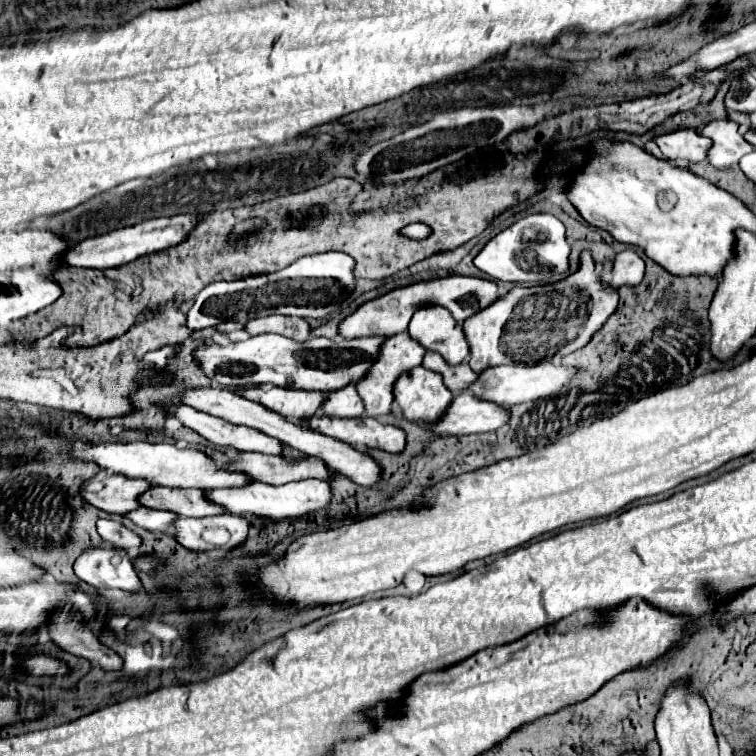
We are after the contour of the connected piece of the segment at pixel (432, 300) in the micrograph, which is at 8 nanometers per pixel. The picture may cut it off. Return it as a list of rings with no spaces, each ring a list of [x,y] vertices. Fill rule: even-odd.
[[[449,275],[441,279],[431,281],[419,281],[413,285],[397,287],[385,295],[379,295],[361,307],[357,307],[349,317],[345,317],[339,323],[339,335],[345,339],[353,337],[365,337],[365,335],[379,335],[379,337],[391,337],[395,333],[407,331],[407,325],[413,317],[413,313],[423,305],[441,305],[451,311],[453,319],[457,323],[463,323],[467,317],[479,313],[487,305],[491,305],[495,299],[499,299],[495,281],[479,279],[479,277],[465,277],[465,275]]]

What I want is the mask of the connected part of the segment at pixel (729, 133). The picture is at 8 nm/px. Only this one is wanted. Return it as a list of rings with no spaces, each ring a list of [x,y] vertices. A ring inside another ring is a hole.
[[[709,121],[699,135],[709,137],[713,141],[709,149],[709,161],[717,169],[729,169],[739,163],[739,159],[753,151],[753,147],[743,139],[743,135],[737,131],[737,123],[733,121]]]

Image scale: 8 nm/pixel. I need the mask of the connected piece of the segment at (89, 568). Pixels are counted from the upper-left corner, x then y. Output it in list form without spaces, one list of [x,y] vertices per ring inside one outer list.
[[[115,547],[85,549],[75,561],[75,575],[97,589],[141,589],[141,581],[133,569],[131,557],[127,551]]]

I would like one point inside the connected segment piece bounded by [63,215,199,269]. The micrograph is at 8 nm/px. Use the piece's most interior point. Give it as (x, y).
(113, 249)

